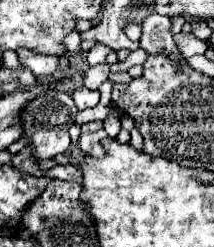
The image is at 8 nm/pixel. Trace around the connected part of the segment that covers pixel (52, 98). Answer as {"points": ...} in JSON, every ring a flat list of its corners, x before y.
{"points":[[52,90,46,96,40,96,28,104,28,108,22,114,22,122,24,122,24,134,32,140,36,158,54,158,68,150,70,146,68,130,74,126,76,114,78,114,78,108,72,96,60,90]]}

